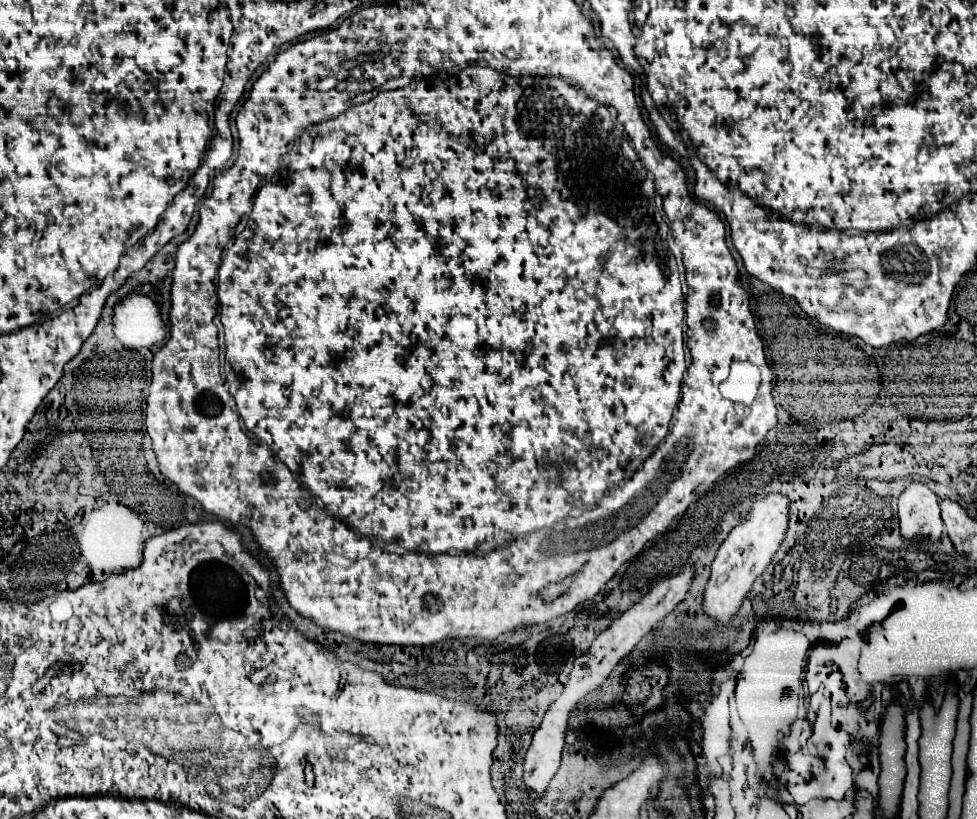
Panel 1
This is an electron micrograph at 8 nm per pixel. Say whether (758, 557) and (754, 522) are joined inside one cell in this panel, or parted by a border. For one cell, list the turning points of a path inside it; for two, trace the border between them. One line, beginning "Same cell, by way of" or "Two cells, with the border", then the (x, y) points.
Same cell, by way of (757, 540)

